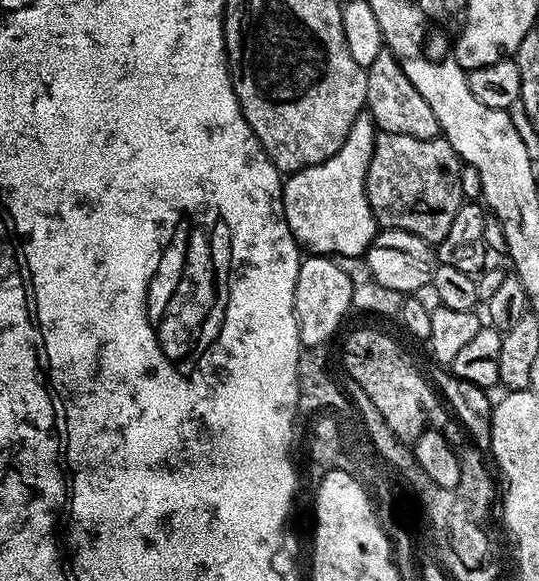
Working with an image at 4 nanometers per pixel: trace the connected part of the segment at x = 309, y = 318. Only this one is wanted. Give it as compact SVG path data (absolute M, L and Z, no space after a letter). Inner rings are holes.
M306 256L302 259L294 289L294 311L303 347L328 343L329 338L337 332L338 325L345 320L346 313L351 313L350 301L355 279L349 278L337 264L330 256Z

